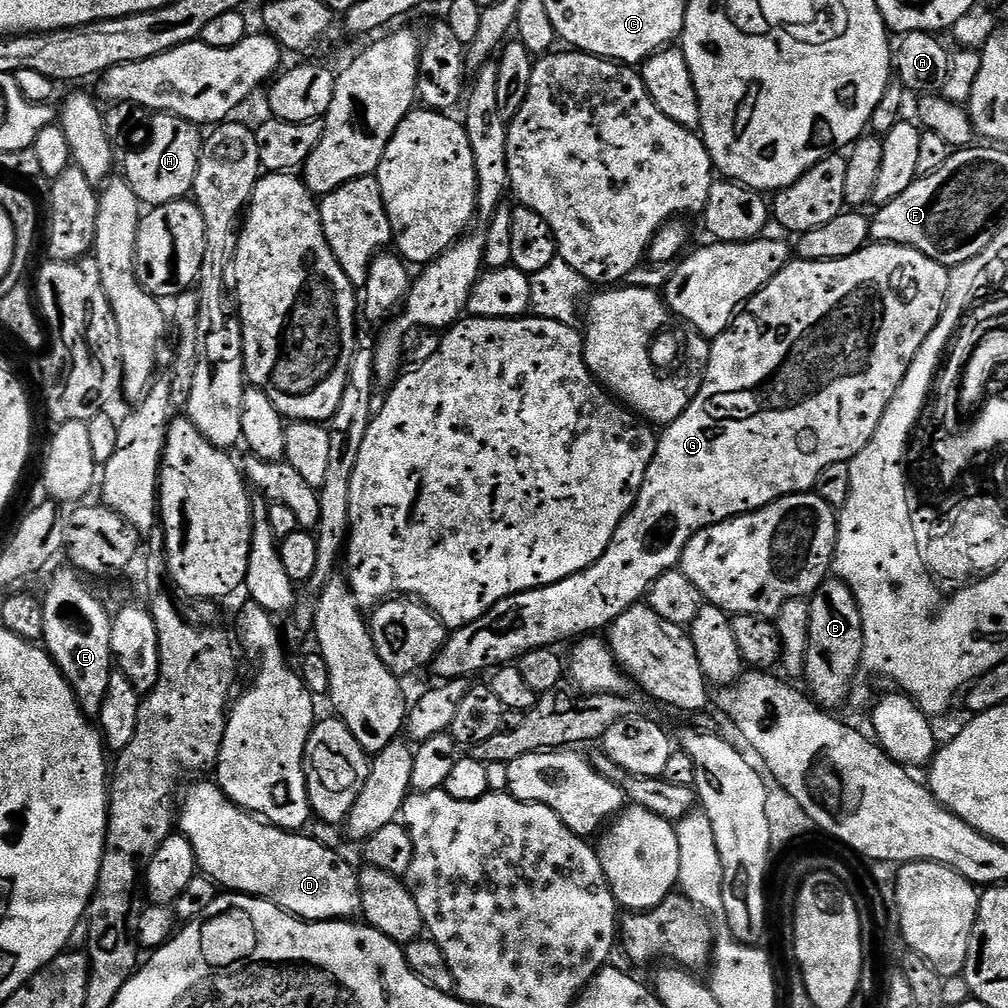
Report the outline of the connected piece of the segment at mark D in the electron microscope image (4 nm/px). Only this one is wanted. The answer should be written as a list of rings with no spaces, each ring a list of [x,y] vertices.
[[[208,778],[197,779],[197,780],[200,780],[197,782],[197,784],[192,784],[189,786],[188,789],[186,789],[187,787],[185,787],[183,789],[183,792],[185,791],[184,796],[183,796],[183,792],[182,792],[182,799],[179,801],[179,804],[178,804],[178,832],[179,832],[179,835],[187,838],[188,841],[190,842],[190,846],[192,846],[194,848],[194,858],[196,859],[197,869],[199,869],[199,871],[201,873],[203,873],[203,875],[208,876],[212,880],[213,884],[219,886],[221,889],[227,890],[229,893],[232,893],[232,894],[243,894],[246,896],[257,896],[257,898],[259,898],[260,900],[268,900],[269,902],[271,902],[271,904],[276,904],[278,907],[283,908],[285,912],[289,912],[290,915],[295,916],[301,920],[309,921],[309,922],[315,922],[318,920],[352,920],[353,918],[359,917],[361,915],[361,910],[360,910],[360,877],[359,877],[357,869],[355,867],[352,869],[351,866],[348,865],[347,862],[344,861],[343,858],[340,857],[339,854],[336,853],[334,849],[327,848],[326,845],[319,844],[318,841],[311,840],[311,838],[308,836],[300,836],[300,835],[304,835],[304,834],[297,834],[295,831],[292,831],[292,830],[285,830],[282,828],[276,828],[273,826],[273,824],[269,824],[269,823],[253,816],[252,813],[244,811],[243,808],[236,807],[236,805],[232,803],[232,800],[227,796],[227,794],[224,793],[222,789],[220,789],[219,784],[213,782],[211,779],[208,779],[209,781],[204,780],[204,779],[208,779]]]

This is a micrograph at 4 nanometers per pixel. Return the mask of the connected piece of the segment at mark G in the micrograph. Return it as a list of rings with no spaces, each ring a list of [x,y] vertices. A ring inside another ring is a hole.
[[[872,242],[860,252],[850,254],[850,258],[837,260],[789,259],[787,266],[765,288],[756,292],[742,305],[733,316],[728,329],[711,341],[712,349],[702,386],[686,411],[659,433],[656,453],[644,475],[642,490],[634,506],[626,514],[626,518],[622,518],[618,530],[614,530],[614,538],[606,554],[602,554],[602,558],[598,558],[598,562],[594,562],[586,570],[578,574],[570,574],[570,578],[562,578],[562,582],[554,582],[550,586],[542,586],[502,598],[502,602],[486,610],[482,618],[455,629],[433,660],[432,670],[440,676],[438,678],[443,681],[465,677],[475,678],[474,676],[479,672],[487,673],[489,670],[511,665],[535,648],[560,646],[563,640],[572,642],[577,638],[603,633],[619,616],[626,614],[626,610],[630,610],[647,597],[650,586],[654,578],[658,578],[658,574],[666,574],[671,568],[679,565],[682,554],[694,534],[723,520],[732,520],[736,516],[746,515],[747,512],[757,512],[759,508],[765,508],[767,504],[783,496],[811,492],[818,482],[818,474],[822,474],[826,466],[848,464],[852,461],[870,442],[870,438],[874,438],[878,430],[878,422],[882,422],[882,414],[886,414],[886,406],[890,406],[898,386],[902,386],[902,378],[906,378],[906,370],[910,362],[914,362],[922,342],[930,338],[930,330],[938,326],[944,313],[944,304],[948,300],[948,274],[949,269],[945,265],[934,262],[934,258],[926,258],[926,254],[901,244]]]

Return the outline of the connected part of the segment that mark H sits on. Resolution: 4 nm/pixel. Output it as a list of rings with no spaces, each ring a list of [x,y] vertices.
[[[156,114],[151,117],[147,144],[123,157],[122,175],[140,199],[141,205],[169,204],[185,199],[192,192],[202,147],[200,132],[201,129],[197,125],[183,120],[181,116]]]

